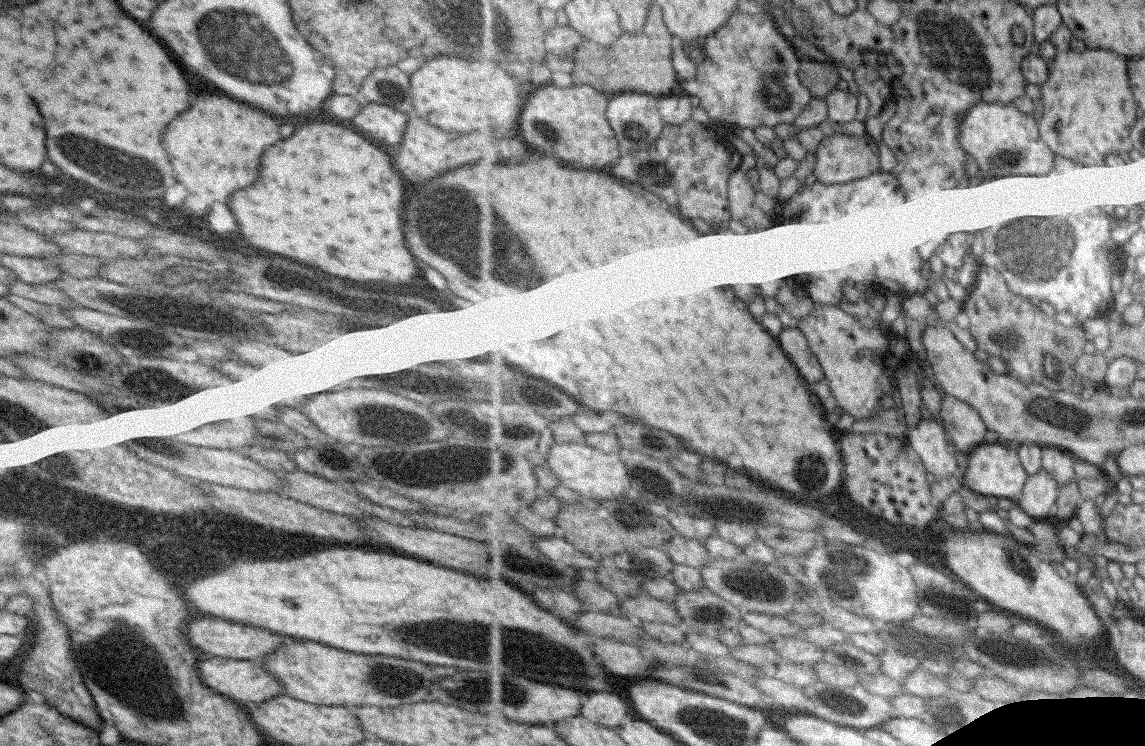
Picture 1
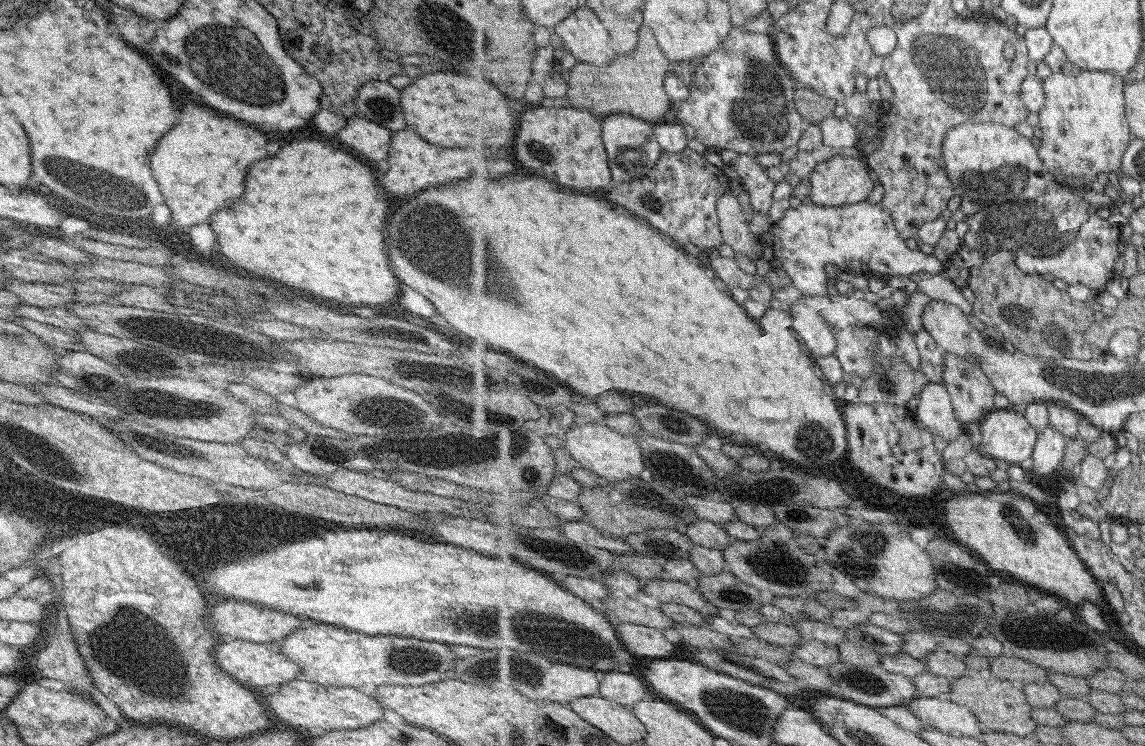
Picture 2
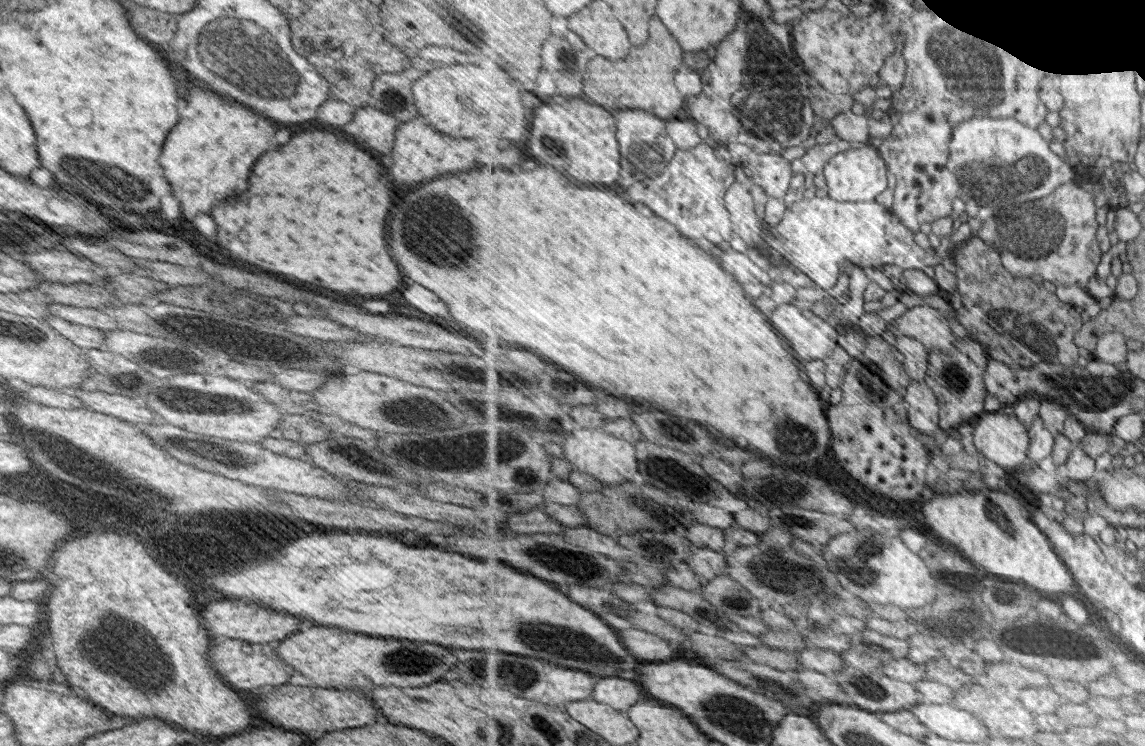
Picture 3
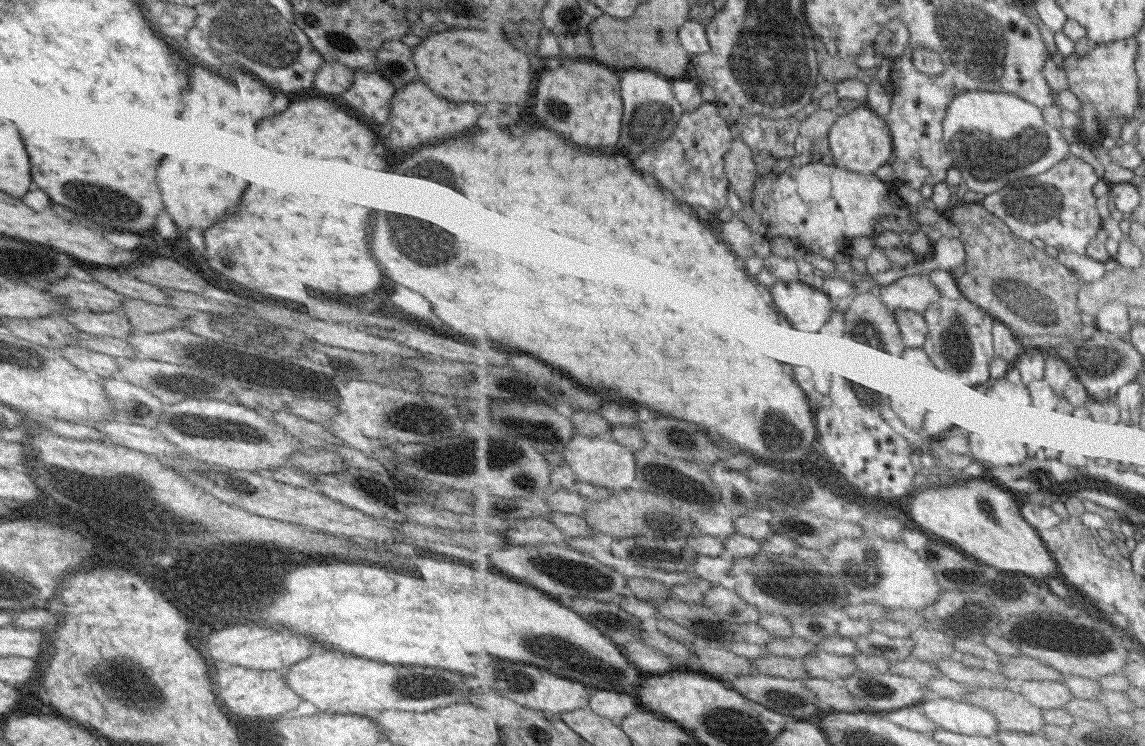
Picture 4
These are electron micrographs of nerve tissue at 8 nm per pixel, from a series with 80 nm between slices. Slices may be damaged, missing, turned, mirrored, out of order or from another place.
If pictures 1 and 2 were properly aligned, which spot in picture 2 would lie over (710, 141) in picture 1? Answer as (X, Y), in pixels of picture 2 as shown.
(703, 169)

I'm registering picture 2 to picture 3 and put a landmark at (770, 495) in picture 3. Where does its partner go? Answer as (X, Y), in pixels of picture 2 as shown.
(783, 491)

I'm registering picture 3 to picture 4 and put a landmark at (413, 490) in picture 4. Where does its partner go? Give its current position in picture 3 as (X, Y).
(423, 484)

